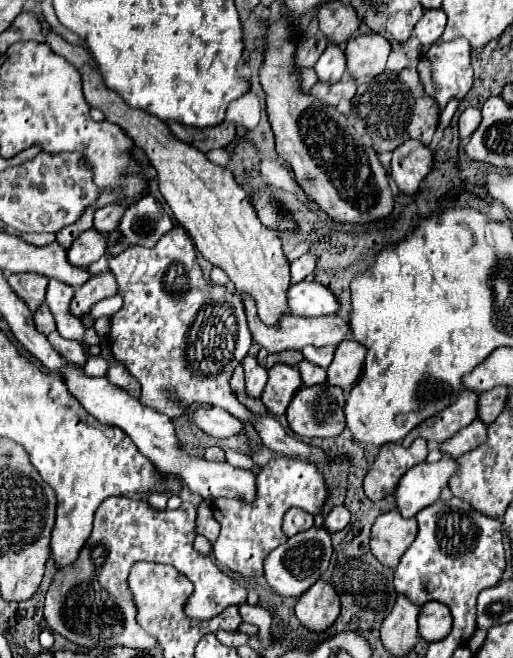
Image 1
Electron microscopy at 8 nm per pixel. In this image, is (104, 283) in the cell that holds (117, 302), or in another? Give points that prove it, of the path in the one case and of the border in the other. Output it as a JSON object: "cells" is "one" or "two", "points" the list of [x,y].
{"cells":"two","points":[[89,314],[90,309],[96,303],[98,303],[98,301],[102,301],[102,299],[106,299],[108,297],[112,297],[117,293]]}

